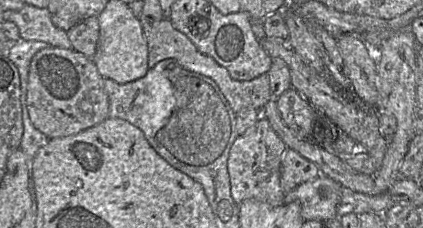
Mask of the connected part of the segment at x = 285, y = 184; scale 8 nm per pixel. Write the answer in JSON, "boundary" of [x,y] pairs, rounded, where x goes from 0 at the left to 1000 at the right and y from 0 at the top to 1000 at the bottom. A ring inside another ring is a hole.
{"boundary":[[[678,649],[664,697],[664,820],[683,846],[709,807],[759,768],[754,737],[693,654]]]}

